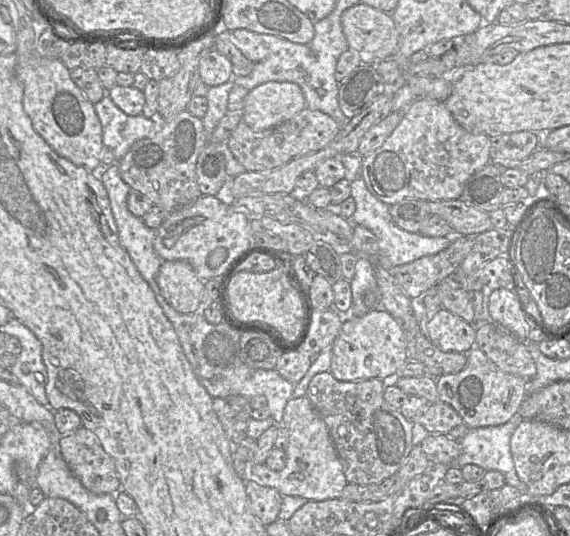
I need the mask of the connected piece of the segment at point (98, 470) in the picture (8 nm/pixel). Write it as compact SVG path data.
M80 426L72 433L60 436L59 451L72 474L91 493L96 495L112 494L119 488L120 481L114 461L104 451L97 436L90 430Z

